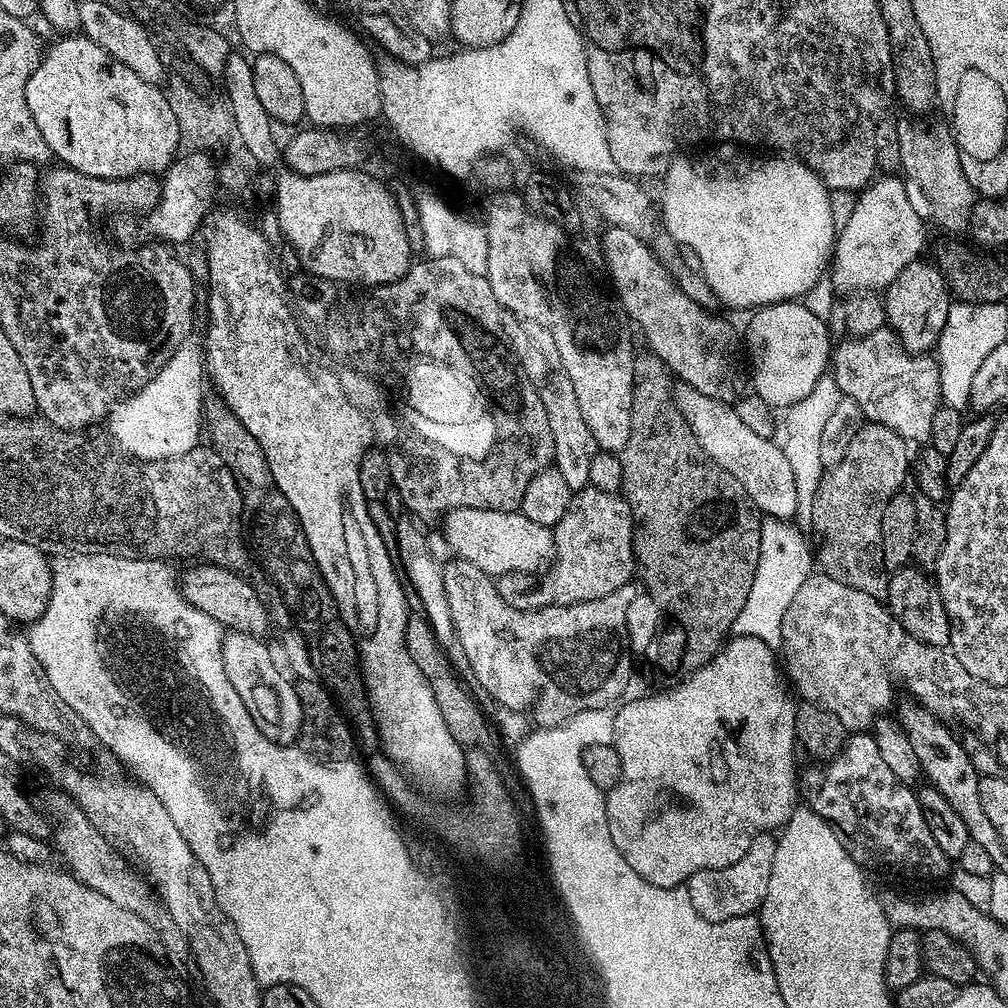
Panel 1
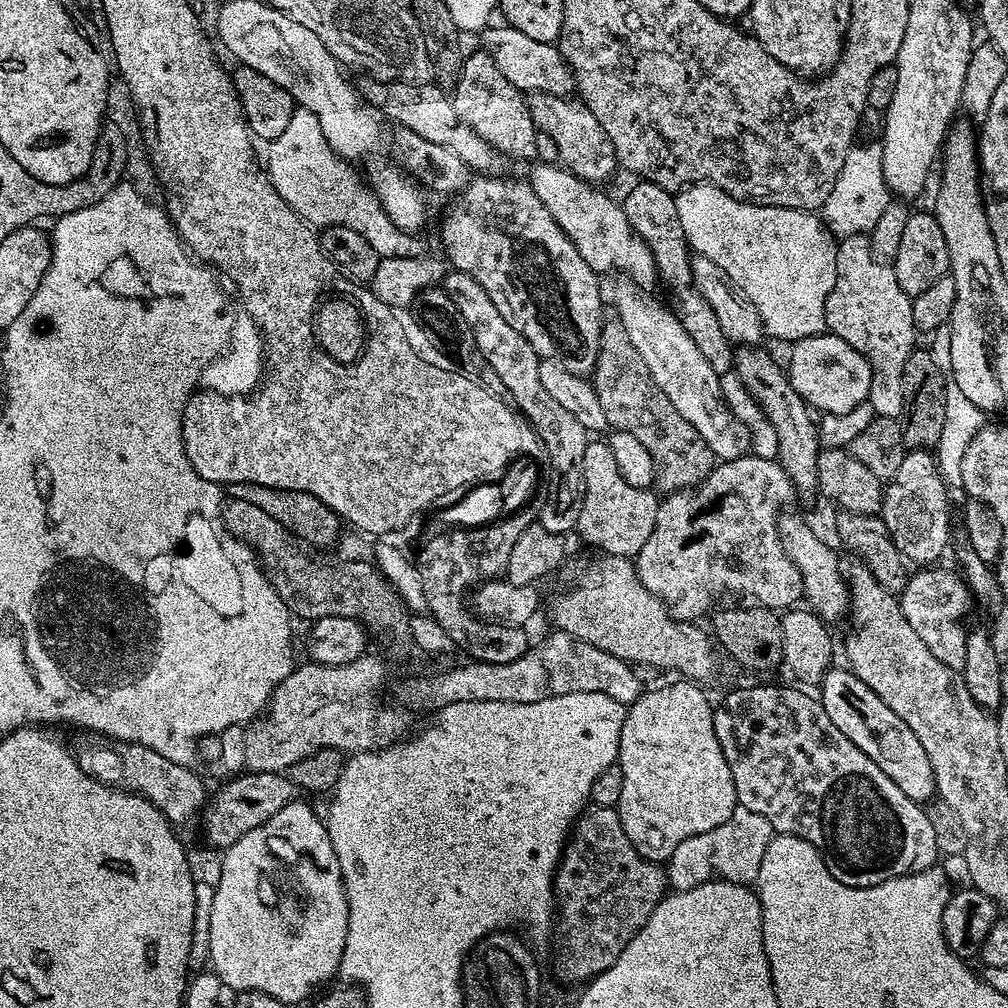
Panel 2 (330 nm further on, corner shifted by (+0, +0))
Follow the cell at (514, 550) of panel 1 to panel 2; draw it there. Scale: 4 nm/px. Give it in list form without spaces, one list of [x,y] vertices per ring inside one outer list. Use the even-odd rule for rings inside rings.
[[[604,554],[599,558],[601,560],[597,564],[589,566],[588,573],[581,578],[577,588],[553,598],[551,627],[557,632],[570,634],[576,640],[590,642],[590,646],[598,646],[598,650],[606,650],[606,654],[614,654],[614,658],[622,658],[633,666],[645,664],[648,668],[680,672],[676,674],[689,682],[710,679],[716,672],[717,649],[713,637],[705,629],[704,633],[699,623],[674,619],[664,602],[642,586],[642,578],[638,578],[636,565],[629,557]]]

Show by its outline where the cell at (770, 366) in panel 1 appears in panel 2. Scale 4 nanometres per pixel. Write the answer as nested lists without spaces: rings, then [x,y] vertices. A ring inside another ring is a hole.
[[[825,332],[797,340],[791,348],[789,380],[811,409],[821,413],[846,414],[854,406],[867,401],[872,371],[865,356],[848,342]]]

